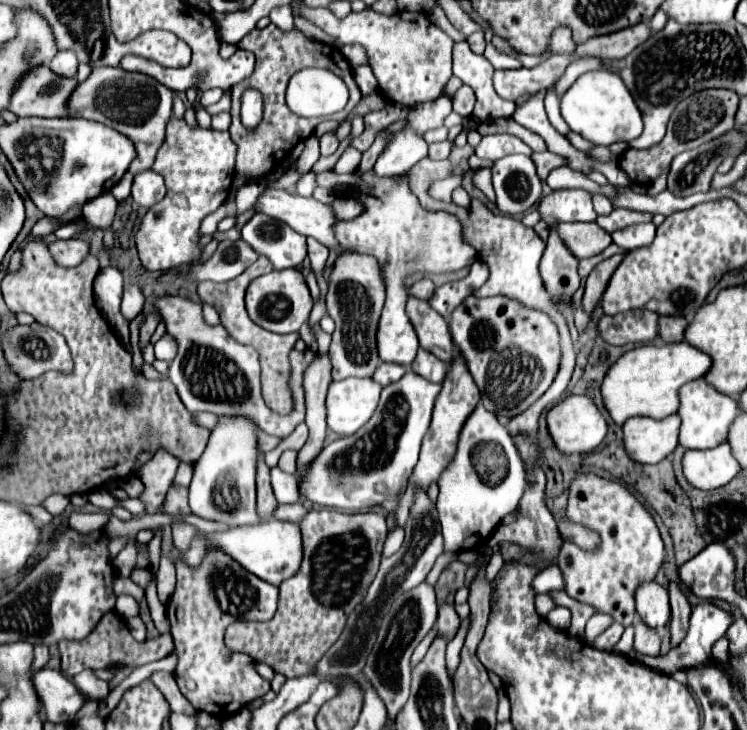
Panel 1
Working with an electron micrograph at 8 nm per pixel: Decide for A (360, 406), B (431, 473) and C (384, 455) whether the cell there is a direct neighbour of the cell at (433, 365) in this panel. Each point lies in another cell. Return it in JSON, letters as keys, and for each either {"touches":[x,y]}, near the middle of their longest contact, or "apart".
{"A":"apart","B":{"touches":[445,374]},"C":{"touches":[424,377]}}

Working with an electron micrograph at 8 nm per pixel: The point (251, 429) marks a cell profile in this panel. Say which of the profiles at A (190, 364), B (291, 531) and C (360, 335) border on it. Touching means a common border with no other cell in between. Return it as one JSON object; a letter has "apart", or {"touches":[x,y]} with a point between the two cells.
{"A":{"touches":[242,415]},"B":{"touches":[244,525]},"C":"apart"}

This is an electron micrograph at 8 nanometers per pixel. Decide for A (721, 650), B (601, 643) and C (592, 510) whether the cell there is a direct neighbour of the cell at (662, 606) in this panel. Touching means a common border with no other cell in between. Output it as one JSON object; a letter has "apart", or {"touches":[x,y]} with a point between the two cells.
{"A":"apart","B":"apart","C":{"touches":[634,595]}}

